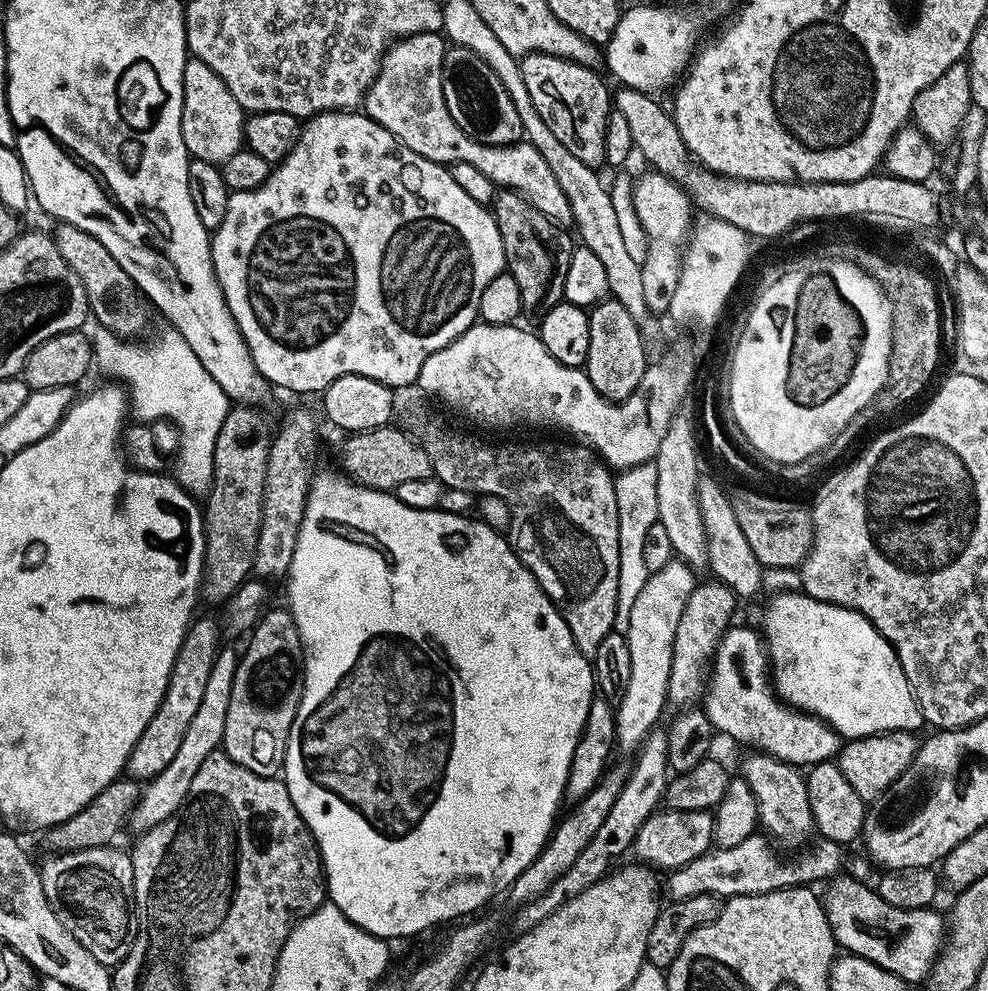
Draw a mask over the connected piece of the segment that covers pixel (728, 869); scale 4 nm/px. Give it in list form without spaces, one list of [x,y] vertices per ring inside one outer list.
[[[760,835],[742,838],[738,846],[709,850],[684,867],[675,869],[669,875],[672,876],[668,880],[669,897],[672,900],[685,900],[697,894],[710,894],[731,898],[766,894],[782,888],[812,886],[815,885],[814,882],[823,883],[839,875],[848,858],[845,845],[819,837],[814,848],[798,853],[796,860],[792,862],[783,863],[776,857],[775,850],[768,845],[769,837]]]

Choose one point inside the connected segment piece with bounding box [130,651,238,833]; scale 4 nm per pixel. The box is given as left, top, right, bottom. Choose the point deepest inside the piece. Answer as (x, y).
(162, 795)

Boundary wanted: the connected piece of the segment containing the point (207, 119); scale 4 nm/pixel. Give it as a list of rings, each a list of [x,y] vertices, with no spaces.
[[[189,58],[182,78],[182,142],[186,142],[189,157],[223,166],[235,152],[245,147],[244,121],[246,113],[238,106],[238,98],[226,90],[226,82],[201,60]]]

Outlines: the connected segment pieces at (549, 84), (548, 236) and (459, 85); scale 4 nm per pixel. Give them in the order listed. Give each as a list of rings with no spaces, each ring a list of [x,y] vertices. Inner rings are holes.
[[[531,52],[523,57],[519,66],[527,93],[542,122],[546,122],[554,137],[580,162],[592,169],[599,169],[599,164],[603,165],[606,160],[606,126],[608,113],[614,108],[610,88],[608,92],[599,71],[541,52]]]
[[[500,190],[490,204],[496,220],[498,234],[502,234],[502,250],[506,270],[518,282],[518,294],[522,294],[522,309],[525,313],[543,317],[554,305],[564,300],[566,270],[570,270],[570,258],[574,241],[565,229],[556,224],[538,206],[534,206],[520,192]]]
[[[452,46],[445,51],[442,66],[442,94],[446,98],[446,110],[454,122],[474,142],[486,146],[506,146],[521,143],[524,136],[517,107],[506,92],[502,81],[478,56],[469,49]]]

